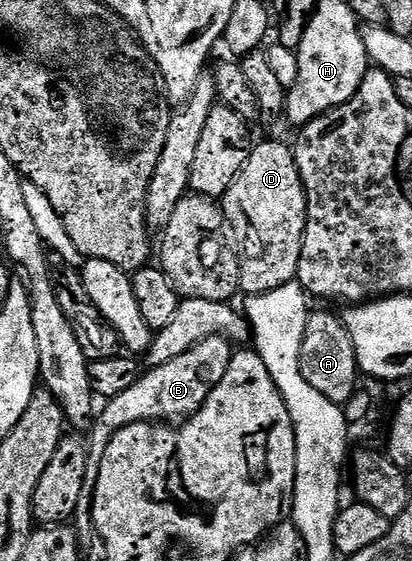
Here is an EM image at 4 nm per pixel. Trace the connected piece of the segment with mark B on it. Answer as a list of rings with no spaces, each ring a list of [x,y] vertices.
[[[223,335],[207,337],[191,349],[187,349],[187,353],[175,357],[175,361],[167,361],[167,365],[149,367],[142,374],[141,379],[135,381],[135,385],[131,385],[131,389],[126,389],[124,393],[119,393],[119,397],[108,400],[102,411],[100,408],[87,435],[89,464],[87,473],[83,473],[83,494],[79,497],[75,516],[75,530],[78,536],[85,537],[85,535],[92,536],[94,534],[91,514],[93,494],[95,485],[99,481],[99,465],[103,461],[103,453],[107,449],[111,437],[115,437],[115,433],[119,433],[119,429],[132,423],[188,419],[204,405],[211,389],[215,389],[215,385],[219,385],[219,381],[223,381],[223,373],[227,373],[227,365],[231,365],[234,350],[234,344],[230,343]]]

